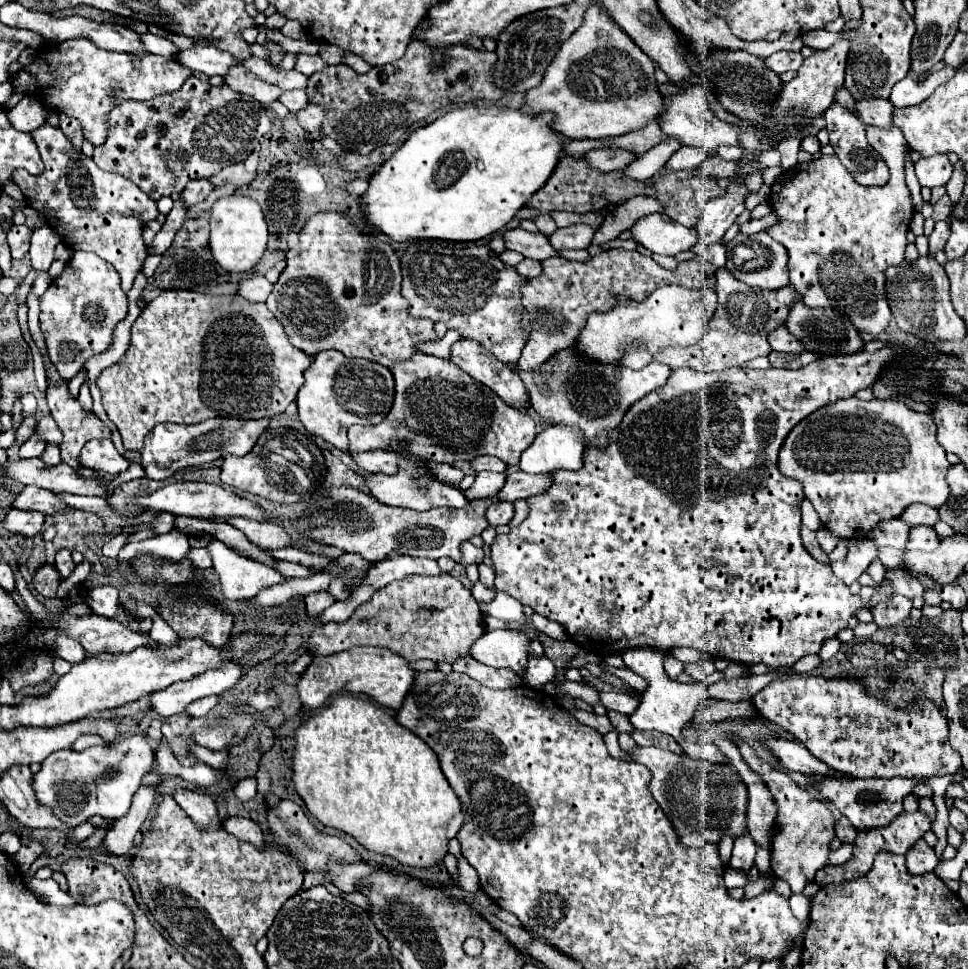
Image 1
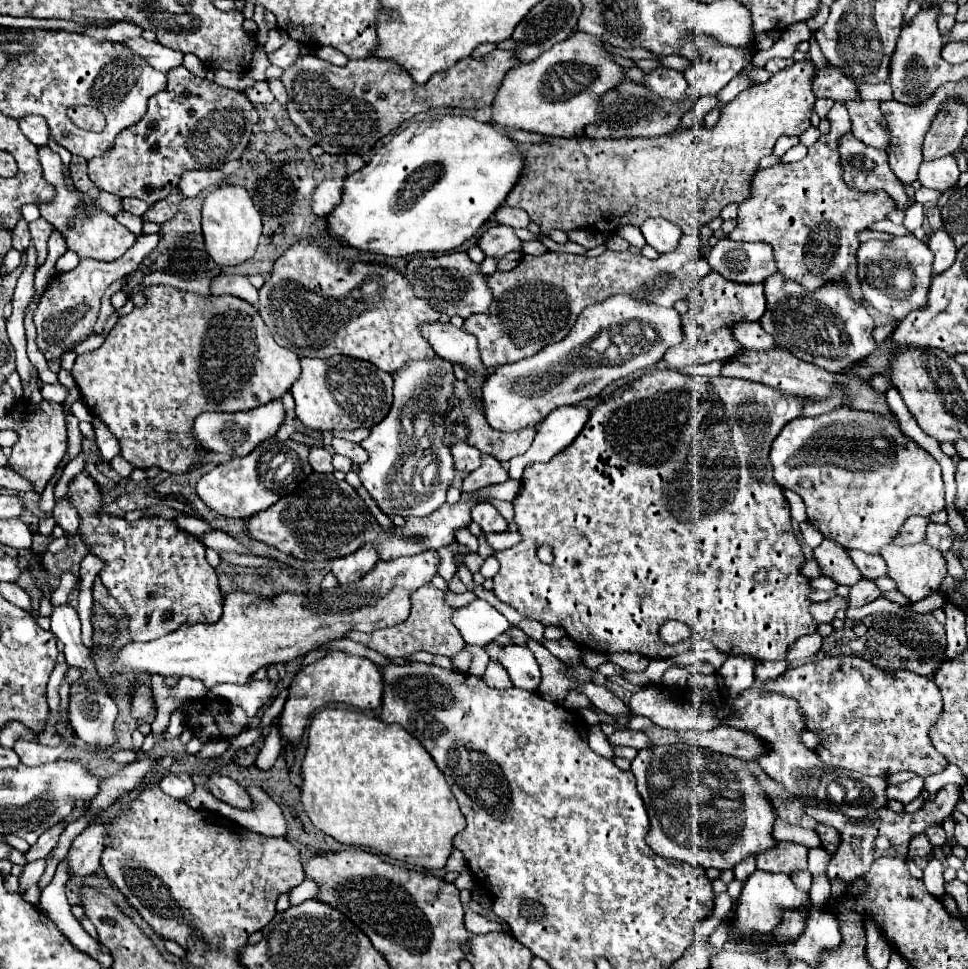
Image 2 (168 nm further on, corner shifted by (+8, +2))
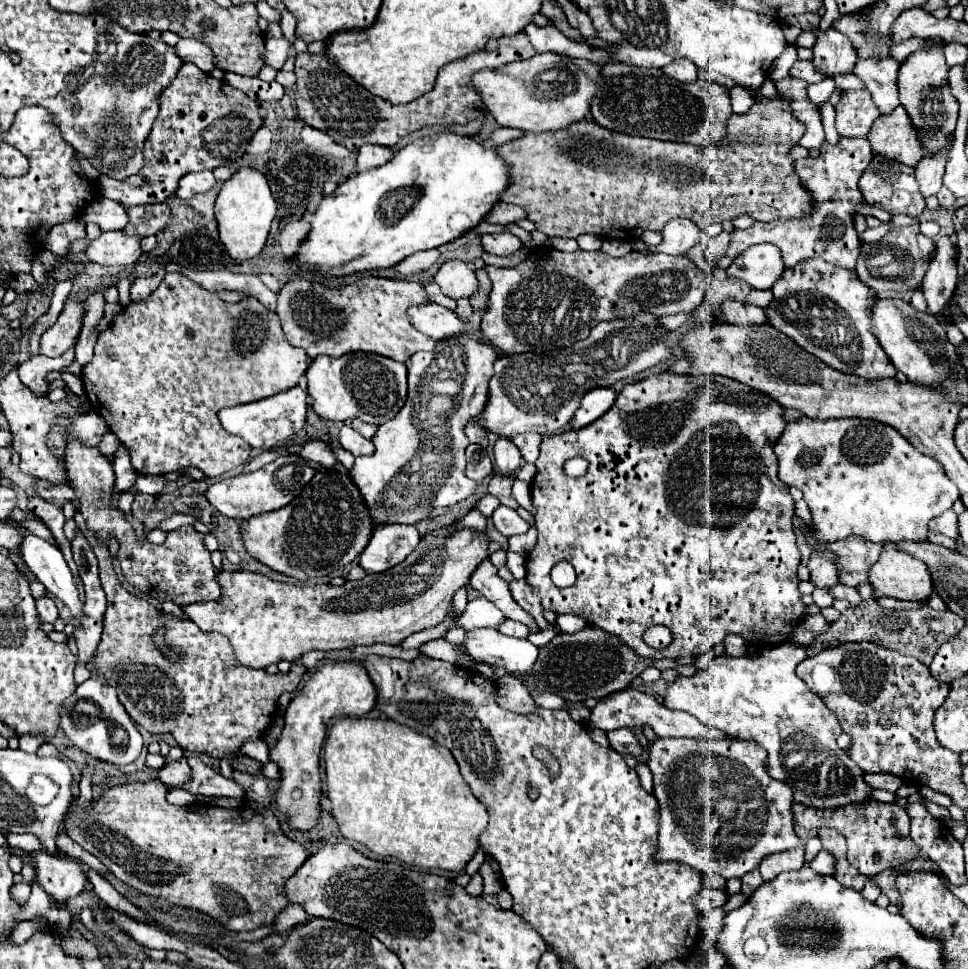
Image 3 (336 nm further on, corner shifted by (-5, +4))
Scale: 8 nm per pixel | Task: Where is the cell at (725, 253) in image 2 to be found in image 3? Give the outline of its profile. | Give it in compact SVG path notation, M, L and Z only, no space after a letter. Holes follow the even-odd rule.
M758 244L738 256L726 272L758 290L768 290L782 276L782 270L784 262L780 250L772 244Z

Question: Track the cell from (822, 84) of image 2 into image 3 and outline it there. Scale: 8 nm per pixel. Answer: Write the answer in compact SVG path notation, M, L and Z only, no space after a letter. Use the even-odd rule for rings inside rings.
M830 26L826 32L816 32L816 42L812 46L814 52L814 68L826 76L840 74L840 72L852 72L854 70L854 48L852 42L834 26Z

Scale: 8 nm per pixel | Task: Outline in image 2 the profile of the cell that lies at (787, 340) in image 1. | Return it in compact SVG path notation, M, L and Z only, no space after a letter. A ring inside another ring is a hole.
M745 322L735 326L735 338L745 346L745 348L753 348L753 350L769 350L775 348L775 340L761 328L759 322Z

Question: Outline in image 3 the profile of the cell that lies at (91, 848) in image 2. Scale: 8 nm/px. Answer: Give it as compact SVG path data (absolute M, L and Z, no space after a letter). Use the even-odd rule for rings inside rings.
M34 852L34 858L38 860L36 882L50 896L52 902L64 904L84 890L86 876L82 874L76 860L60 860L44 852Z

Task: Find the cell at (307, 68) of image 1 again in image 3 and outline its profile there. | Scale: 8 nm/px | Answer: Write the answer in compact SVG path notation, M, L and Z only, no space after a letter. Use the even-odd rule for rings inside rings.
M266 38L266 54L264 54L264 64L266 66L272 66L276 70L282 68L282 64L286 62L286 56L288 56L288 48L290 48L290 42L286 38Z

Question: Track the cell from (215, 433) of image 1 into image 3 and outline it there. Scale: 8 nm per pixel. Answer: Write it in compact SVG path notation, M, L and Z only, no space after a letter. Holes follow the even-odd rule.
M294 386L294 388L286 390L286 392L280 392L276 396L270 396L270 398L262 398L262 400L252 402L252 404L224 408L218 414L218 418L220 418L222 426L230 434L244 438L252 448L270 450L278 442L286 440L288 436L292 436L292 434L296 434L298 430L304 428L304 424L306 424L306 408L308 408L306 398L308 398L308 394L300 386Z

